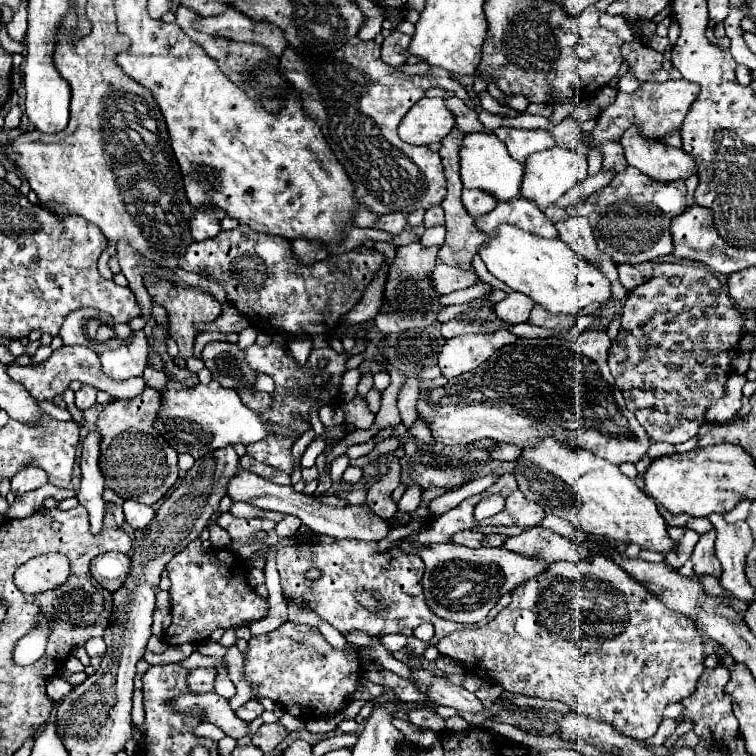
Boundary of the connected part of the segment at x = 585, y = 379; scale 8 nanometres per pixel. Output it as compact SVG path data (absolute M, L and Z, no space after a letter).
M587 330L575 342L559 338L521 338L519 342L497 350L489 360L465 376L451 380L439 376L421 382L419 400L415 406L417 414L429 422L433 438L449 446L465 446L481 438L493 438L497 442L527 448L537 444L539 438L553 436L559 442L587 448L611 464L635 464L647 454L653 440L647 436L645 428L641 428L637 418L625 408L623 394L615 386L607 366L609 346L611 342L603 330Z

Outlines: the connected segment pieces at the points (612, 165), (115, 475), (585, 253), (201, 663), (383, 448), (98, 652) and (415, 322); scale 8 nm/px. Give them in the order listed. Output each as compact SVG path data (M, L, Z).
M667 80L663 84L643 82L631 94L617 92L613 104L609 104L599 114L595 128L589 132L593 146L603 154L603 170L619 174L619 172L623 172L623 168L627 168L627 160L625 160L623 148L621 148L621 136L631 126L637 126L637 130L643 138L653 138L659 142L665 142L665 138L671 130L681 130L683 120L691 108L691 104L695 102L699 90L701 90L699 84L693 84L687 80Z
M145 390L131 400L115 400L105 406L95 424L103 436L99 466L107 478L107 488L115 490L123 498L135 498L149 506L159 502L179 478L177 452L171 450L171 446L153 430L159 404L159 394L155 390Z
M569 216L565 222L557 222L555 228L559 232L559 238L571 250L575 250L579 256L591 260L593 264L597 264L597 268L603 270L603 274L607 274L607 278L611 280L611 288L613 288L611 300L623 300L627 296L627 290L619 284L617 264L597 248L597 242L593 238L593 232L591 232L591 226L589 226L587 218Z
M195 650L187 659L179 663L180 666L187 669L196 669L198 667L216 667L218 665L223 665L228 667L224 658L216 656L204 656Z
M391 436L383 441L378 442L375 445L374 449L368 455L359 457L357 459L351 459L350 465L363 468L365 465L379 458L379 456L385 453L393 452L400 446L401 446L401 443L398 440L398 438Z
M91 638L87 644L85 644L89 656L103 656L105 654L105 642L103 638Z
M419 242L399 246L395 250L395 260L389 266L389 280L385 286L389 312L375 316L375 324L381 332L389 334L389 332L403 332L413 328L423 330L427 326L437 324L435 316L441 306L435 300L439 300L439 294L431 288L431 282L427 278L435 262L437 262L437 248L423 248Z

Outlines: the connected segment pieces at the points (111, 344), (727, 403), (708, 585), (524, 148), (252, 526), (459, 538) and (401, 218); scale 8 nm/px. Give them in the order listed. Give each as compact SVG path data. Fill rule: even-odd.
M79 308L79 312L71 312L71 316L67 316L59 332L63 344L81 344L103 354L103 350L113 350L131 336L131 328L127 324L115 322L107 314L93 312L95 308Z
M731 374L725 382L725 396L719 400L713 400L707 410L705 410L705 418L715 418L719 422L729 422L739 410L741 410L741 398L743 398L743 384L745 384L745 376L741 374Z
M713 576L697 578L697 582L699 582L699 584L703 586L703 590L705 590L707 594L711 594L711 596L721 596L721 592L723 592L723 588L721 588L719 580L717 580L717 578L713 578Z
M497 128L495 134L507 146L509 154L525 162L529 154L539 150L549 150L555 146L553 136L547 130L523 130L523 128Z
M225 512L217 518L217 524L229 532L233 544L231 544L231 550L241 556L243 560L247 560L255 548L261 548L261 546L273 546L279 542L279 536L275 534L275 522L271 520L261 520L261 518L237 518L233 516L231 512ZM263 530L267 532L267 538L263 542L255 540L255 534Z
M465 530L465 532L457 532L457 536L453 536L451 542L463 544L463 546L467 546L467 548L479 548L479 546L483 546L483 538L485 538L485 534Z
M387 214L387 216L379 216L377 222L373 224L373 228L389 232L389 234L399 234L403 232L407 226L407 214Z

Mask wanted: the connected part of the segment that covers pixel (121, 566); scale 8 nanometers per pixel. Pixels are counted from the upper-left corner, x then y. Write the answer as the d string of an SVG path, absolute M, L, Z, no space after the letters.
M121 552L99 554L97 558L91 560L93 578L97 580L101 588L111 590L111 592L123 586L129 570L131 570L131 560L127 554L121 554Z

